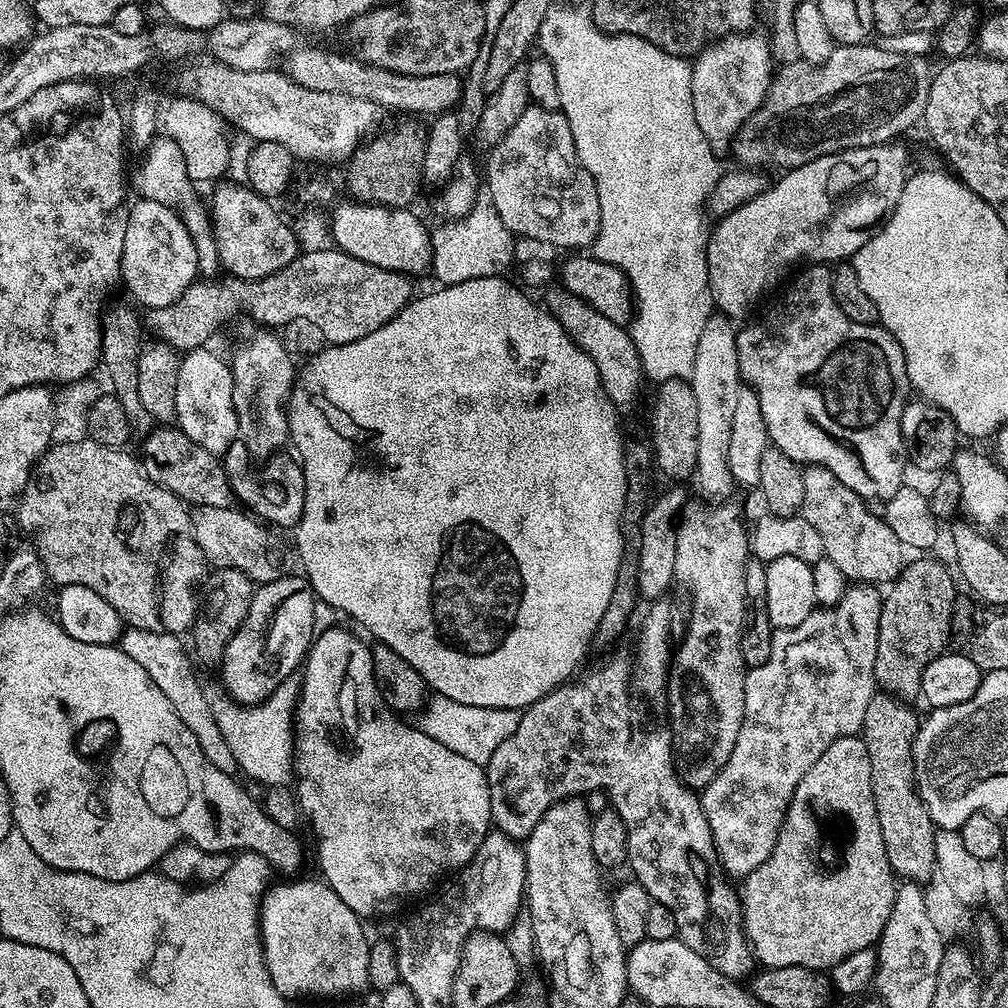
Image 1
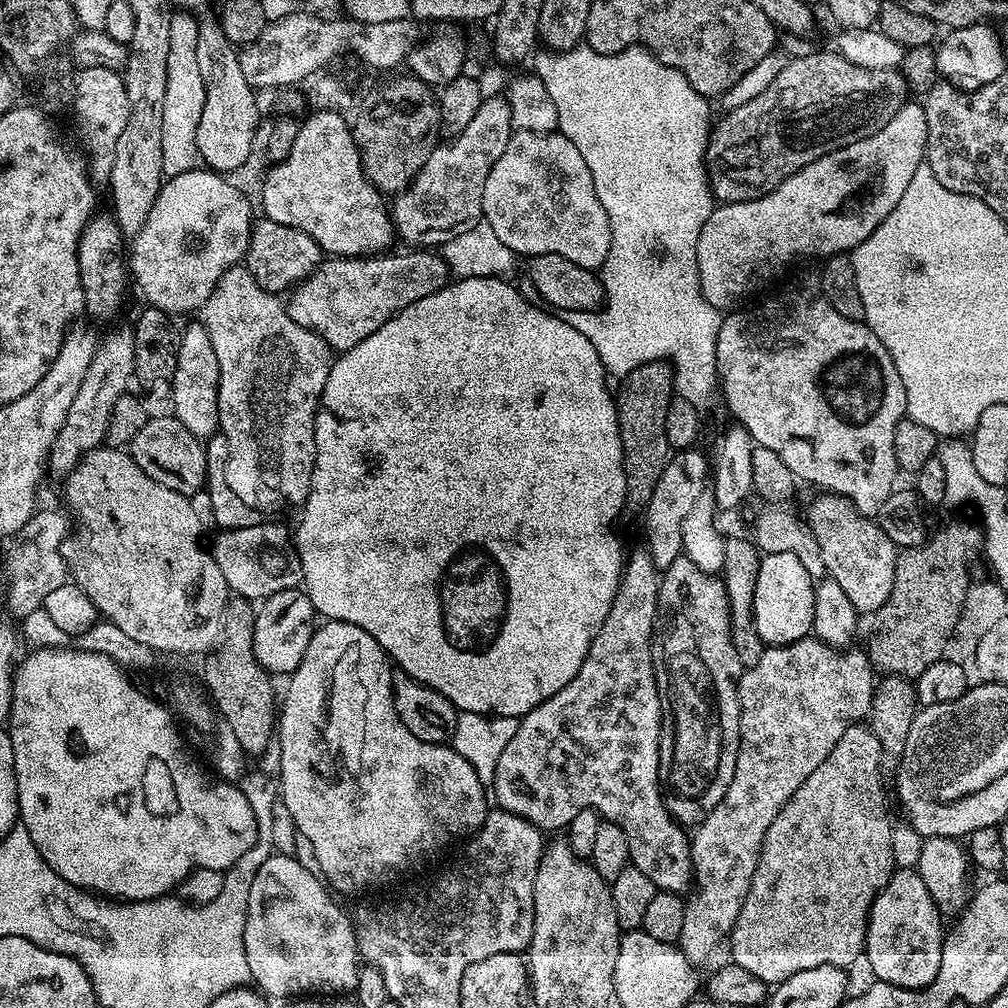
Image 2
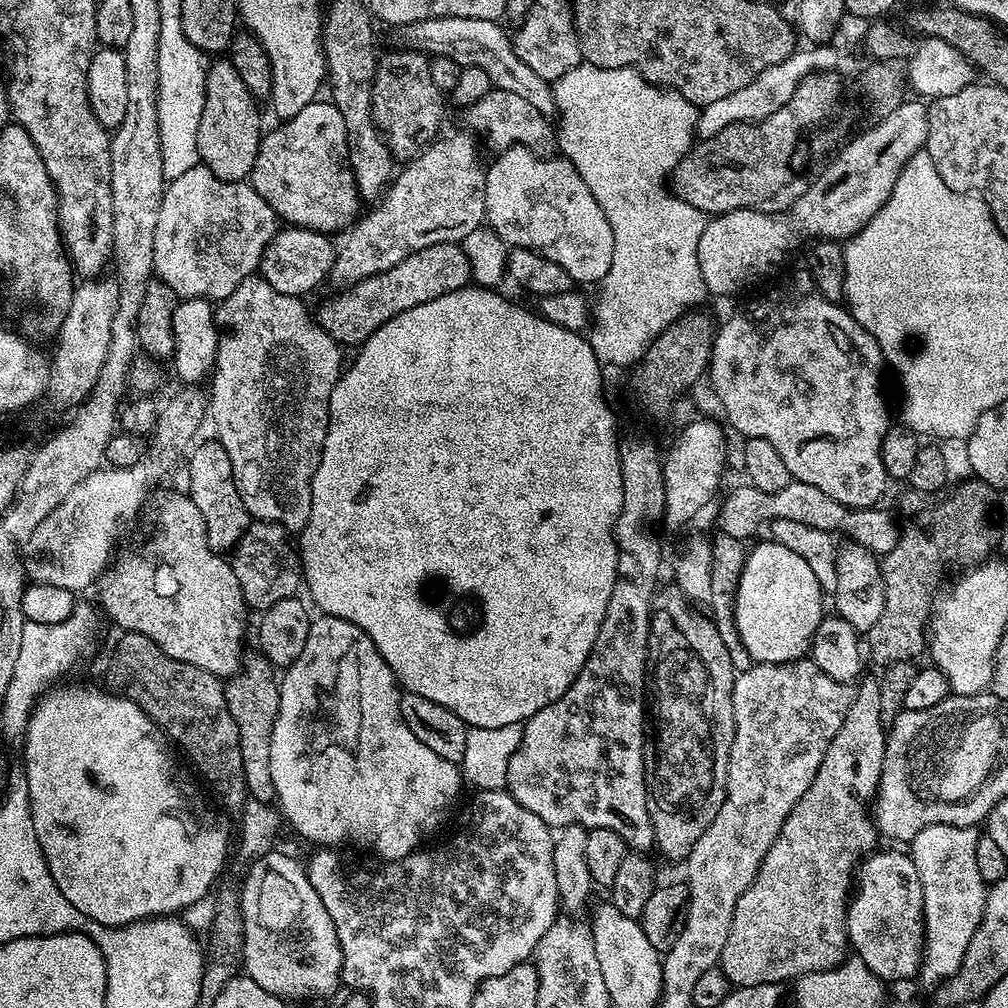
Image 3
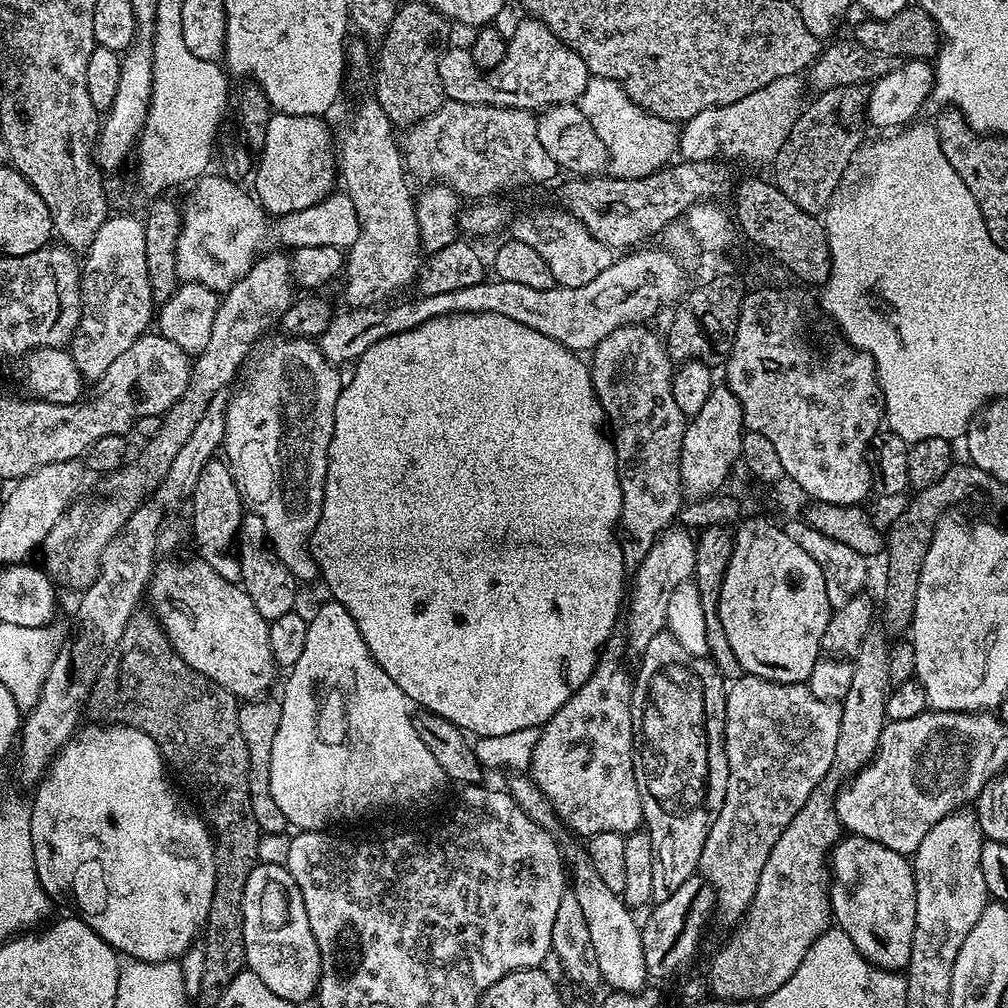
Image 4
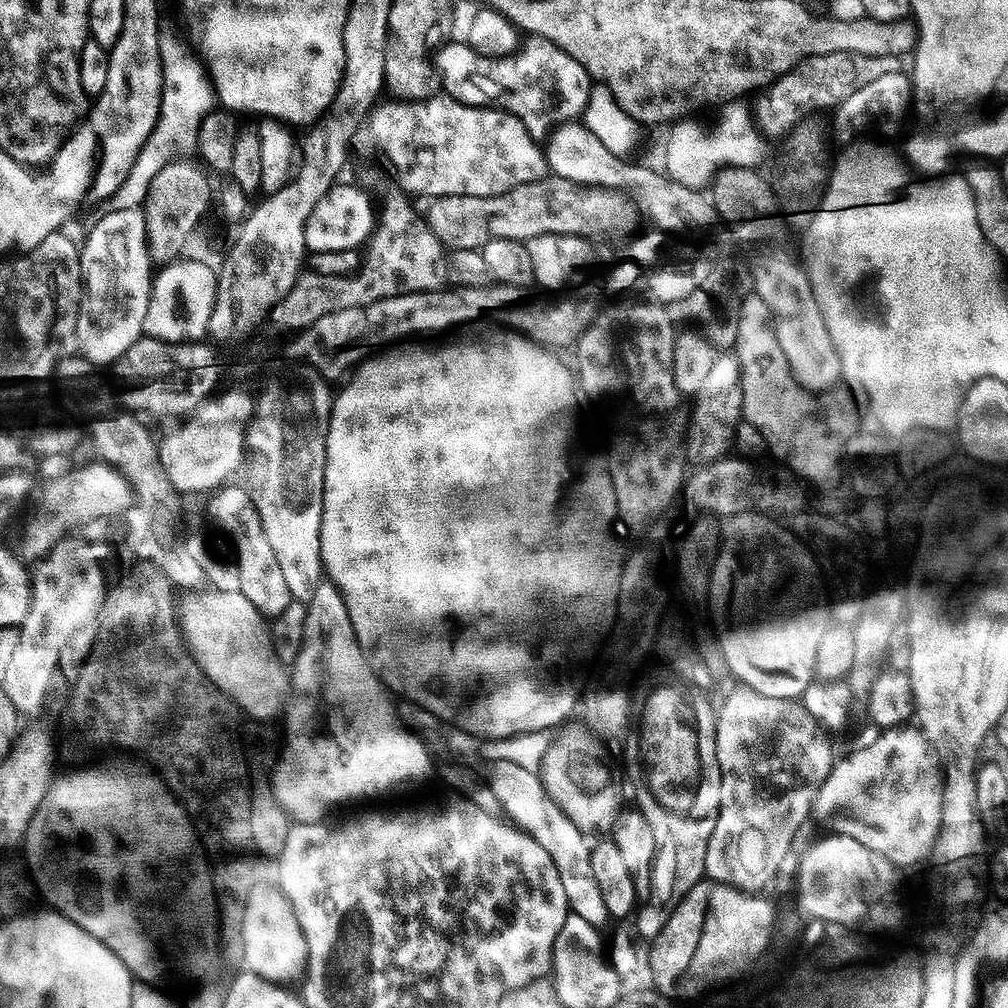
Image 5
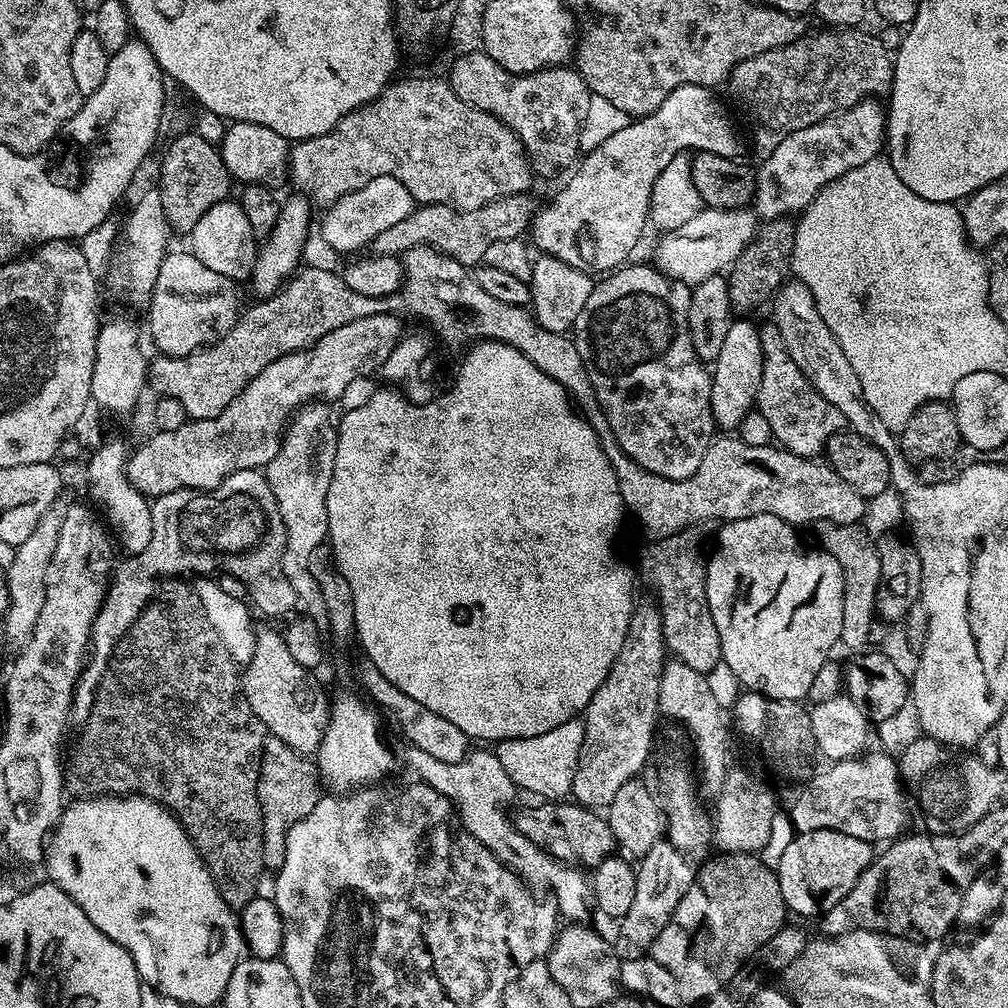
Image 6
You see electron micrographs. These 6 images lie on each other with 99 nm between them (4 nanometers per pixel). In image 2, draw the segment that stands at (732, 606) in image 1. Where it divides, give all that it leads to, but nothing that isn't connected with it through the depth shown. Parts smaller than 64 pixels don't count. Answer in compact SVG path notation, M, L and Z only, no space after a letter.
M681 555L670 565L663 569L660 578L660 602L659 611L662 613L662 632L664 637L659 637L654 648L654 663L656 665L656 685L658 686L658 698L660 699L660 737L658 738L658 758L660 759L660 787L664 797L664 804L668 812L681 826L699 826L708 817L710 810L722 802L730 782L734 778L734 766L736 755L740 749L740 674L741 667L738 662L738 653L734 650L732 641L732 623L730 622L730 608L728 595L724 589L724 581L719 575L700 572L694 562Z

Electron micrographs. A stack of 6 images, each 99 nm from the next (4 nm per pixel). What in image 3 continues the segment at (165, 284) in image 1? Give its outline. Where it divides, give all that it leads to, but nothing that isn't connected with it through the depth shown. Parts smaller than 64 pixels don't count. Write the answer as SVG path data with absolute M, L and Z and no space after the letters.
M203 166L186 170L186 174L167 181L162 206L158 210L152 250L155 279L165 283L179 298L189 300L201 296L204 300L222 301L238 290L243 279L259 269L263 252L277 231L276 211L252 189L251 183L223 181Z

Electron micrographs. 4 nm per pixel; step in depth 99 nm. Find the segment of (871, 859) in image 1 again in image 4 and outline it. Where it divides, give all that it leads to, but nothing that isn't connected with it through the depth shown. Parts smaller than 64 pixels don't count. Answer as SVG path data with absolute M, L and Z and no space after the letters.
M873 630L866 634L862 646L851 661L854 679L850 681L850 690L846 690L840 704L840 733L830 770L824 775L822 782L814 790L814 794L806 798L806 806L802 806L802 810L794 814L794 822L790 822L782 838L774 842L770 850L770 858L766 858L766 866L762 866L762 878L758 878L758 890L748 903L748 910L735 929L737 932L729 938L728 944L722 945L717 950L712 965L709 966L708 972L706 971L708 991L715 999L759 1002L764 997L774 994L774 990L778 990L778 986L785 984L794 974L794 970L798 970L802 958L806 958L813 942L830 927L830 921L833 919L832 902L828 898L830 853L842 836L842 825L840 819L836 817L836 793L840 791L845 781L855 776L865 764L872 761L886 723L885 704L890 691L888 678L890 640L887 640L889 637L883 631L880 631L881 633L879 631Z

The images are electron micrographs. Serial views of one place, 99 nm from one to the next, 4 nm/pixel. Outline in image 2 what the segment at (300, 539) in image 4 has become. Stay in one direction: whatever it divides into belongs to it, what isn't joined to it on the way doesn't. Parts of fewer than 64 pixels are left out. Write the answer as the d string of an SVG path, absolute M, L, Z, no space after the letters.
M242 264L230 267L219 279L218 286L210 294L202 309L202 323L210 334L210 343L214 345L214 354L218 354L218 418L220 427L218 432L225 436L228 447L228 461L226 462L225 482L229 493L244 503L245 509L263 510L262 508L280 508L283 504L303 505L305 498L310 494L310 478L314 470L316 447L314 446L314 418L316 405L326 384L326 378L332 369L334 353L325 340L318 334L308 332L294 318L290 318L288 305L277 293L267 292L256 282L253 273Z

